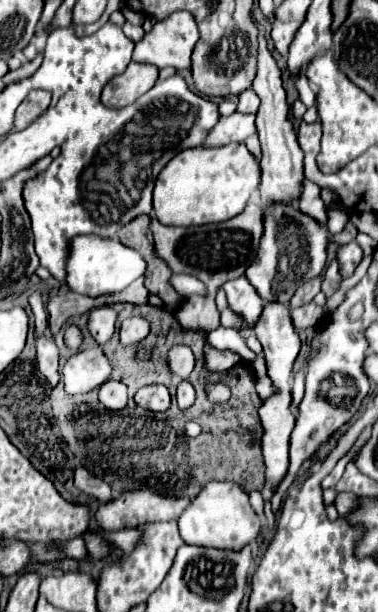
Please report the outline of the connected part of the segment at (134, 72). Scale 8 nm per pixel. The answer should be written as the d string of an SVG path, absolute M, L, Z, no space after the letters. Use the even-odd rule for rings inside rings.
M130 62L128 68L114 76L102 92L102 104L108 108L124 108L146 94L158 80L158 68L152 64Z

